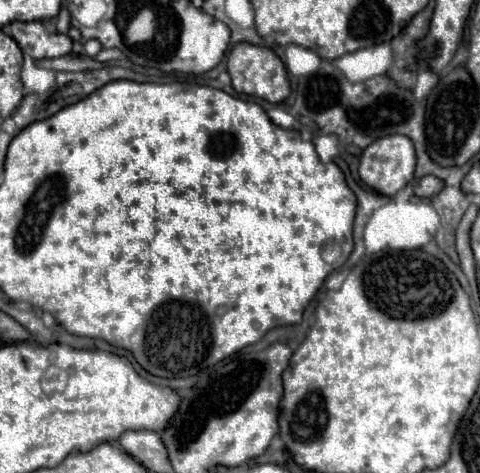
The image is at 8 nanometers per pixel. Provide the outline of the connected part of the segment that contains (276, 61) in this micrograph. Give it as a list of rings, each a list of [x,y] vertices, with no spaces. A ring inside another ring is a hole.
[[[248,42],[236,44],[228,54],[228,74],[232,78],[232,86],[238,94],[264,98],[264,100],[274,102],[274,104],[286,100],[290,94],[290,82],[288,82],[286,66],[270,48],[252,46]]]

